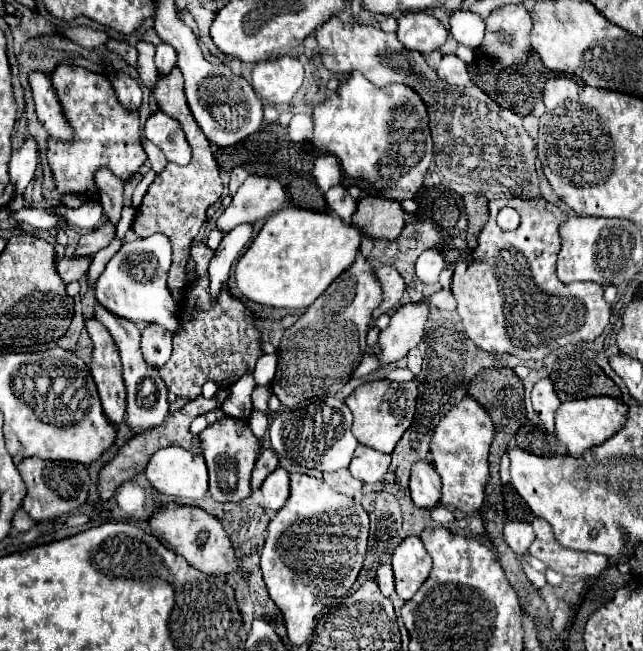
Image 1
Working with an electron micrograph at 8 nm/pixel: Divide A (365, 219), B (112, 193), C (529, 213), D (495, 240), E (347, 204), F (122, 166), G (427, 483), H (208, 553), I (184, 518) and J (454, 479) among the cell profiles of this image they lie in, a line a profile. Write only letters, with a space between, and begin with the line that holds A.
A
B
C D
E
F
G
H I
J

